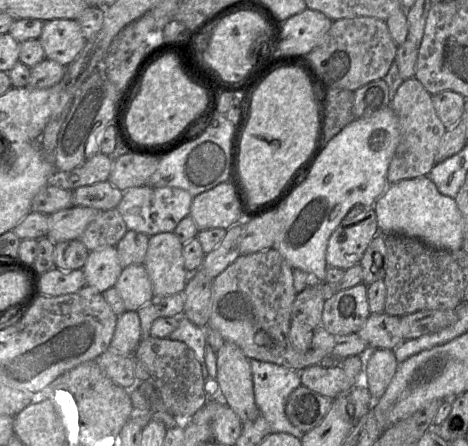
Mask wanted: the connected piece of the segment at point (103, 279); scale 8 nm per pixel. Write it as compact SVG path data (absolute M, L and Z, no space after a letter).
M107 246L88 253L82 268L86 286L103 293L114 287L122 267L116 246Z

